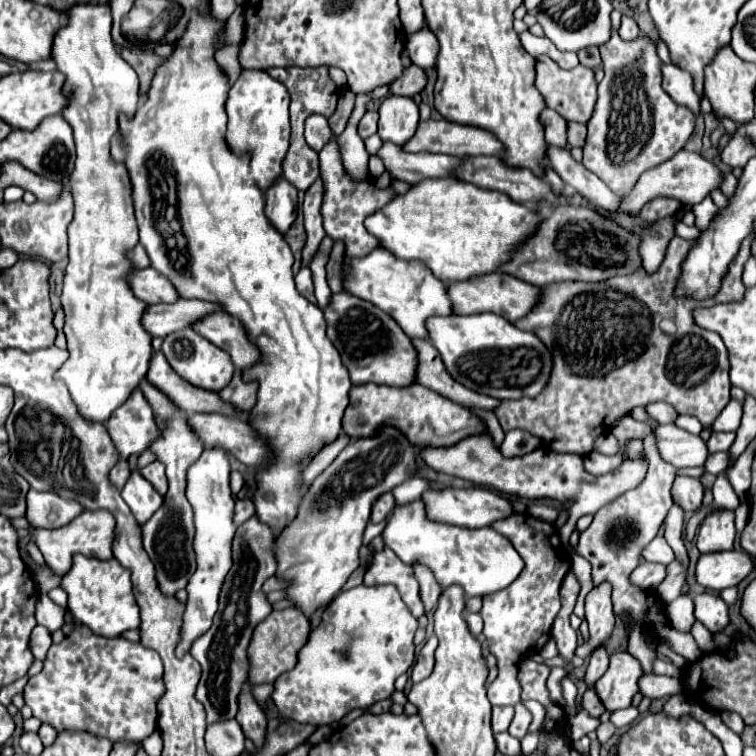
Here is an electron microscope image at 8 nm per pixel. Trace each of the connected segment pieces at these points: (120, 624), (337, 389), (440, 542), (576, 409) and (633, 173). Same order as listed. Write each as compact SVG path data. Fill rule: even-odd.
M80 553L74 555L70 571L60 581L60 587L68 593L68 611L76 621L102 637L116 637L128 629L136 629L140 625L140 617L130 575L130 569L124 569L116 559L100 561Z
M196 13L196 17L192 17L184 37L176 41L176 51L156 71L148 91L148 101L136 111L132 121L120 117L124 143L114 139L112 159L126 163L130 171L140 243L144 245L152 267L174 283L180 297L220 303L228 313L244 323L248 335L252 335L252 341L262 349L262 363L242 371L242 375L246 381L258 381L260 385L250 423L260 431L262 437L270 441L270 447L276 453L276 463L270 469L258 473L254 503L258 519L280 533L284 525L296 517L296 509L304 493L300 489L300 471L304 469L304 461L318 453L324 443L334 441L342 431L340 421L348 405L352 383L336 347L326 335L322 311L302 297L294 287L292 251L264 215L264 197L248 173L248 157L232 155L224 141L224 103L228 99L230 87L226 75L214 61L220 29L222 23L212 19L212 15L204 19ZM170 187L174 187L174 197L178 203L182 239L178 239L172 229L174 215L170 213Z
M416 499L406 505L396 505L386 519L382 539L384 539L384 547L392 549L400 561L404 561L406 565L426 565L434 573L434 577L442 589L446 589L450 585L460 585L464 589L466 597L482 597L482 595L500 591L500 589L508 587L524 569L522 557L518 555L514 545L504 535L496 533L494 529L468 529L468 527L456 527L456 525L432 521L426 515L422 499Z
M752 237L744 241L736 261L732 261L720 293L704 301L674 297L674 283L680 275L680 265L688 249L692 247L692 241L686 239L670 241L666 249L666 261L662 261L656 275L646 275L644 269L640 269L640 273L632 273L632 277L612 277L602 283L562 281L556 285L548 285L542 291L540 305L532 313L528 313L528 317L516 321L516 327L536 333L552 349L556 357L552 381L548 381L548 389L544 389L544 393L540 393L540 397L536 399L524 397L520 401L502 401L500 409L496 409L496 417L502 429L524 429L540 437L546 447L556 449L558 453L584 455L592 451L594 441L600 435L606 435L610 431L616 419L628 415L632 407L652 401L670 403L680 415L692 415L702 425L712 425L730 401L730 361L722 337L718 337L718 333L700 329L692 313L697 308L709 308L718 303L738 303L744 299L742 271L744 263L750 259L750 243ZM662 319L672 319L676 323L676 333L664 333L660 329Z
M612 29L610 39L608 39L604 45L600 45L600 55L602 55L602 63L604 63L604 79L598 83L598 101L596 101L594 113L592 113L590 121L588 121L588 137L586 137L586 143L584 143L584 165L586 165L586 169L590 169L592 173L596 173L616 195L624 195L624 193L636 183L636 177L640 177L640 173L644 173L646 169L652 169L652 167L660 165L660 161L668 161L670 157L674 157L674 155L684 147L684 143L688 141L688 137L690 137L692 131L694 131L696 117L694 117L694 113L692 113L688 107L678 105L676 101L672 101L672 97L662 89L662 59L660 59L658 53L656 53L656 41L654 41L652 37L640 35L640 37L632 39L632 41L624 41L624 39L618 35L618 31Z

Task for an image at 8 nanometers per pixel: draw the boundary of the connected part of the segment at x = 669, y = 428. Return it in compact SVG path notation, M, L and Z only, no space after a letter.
M674 423L658 425L654 429L654 435L656 435L656 449L664 461L680 469L704 465L708 449L700 435L682 431Z

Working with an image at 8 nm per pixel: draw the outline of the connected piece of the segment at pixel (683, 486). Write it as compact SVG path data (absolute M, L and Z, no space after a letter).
M678 475L672 485L672 499L678 507L682 507L686 513L694 513L704 497L704 487L698 479Z

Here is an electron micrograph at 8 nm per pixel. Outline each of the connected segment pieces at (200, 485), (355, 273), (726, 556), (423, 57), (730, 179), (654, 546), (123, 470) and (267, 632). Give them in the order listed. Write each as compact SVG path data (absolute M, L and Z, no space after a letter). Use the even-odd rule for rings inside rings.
M206 447L202 451L196 463L192 463L188 469L186 493L194 507L194 525L196 525L194 549L196 549L198 569L186 585L188 603L186 603L184 625L182 625L182 643L176 649L178 657L182 657L192 647L192 641L196 637L200 637L202 633L210 629L214 613L218 609L218 593L220 593L222 581L232 565L232 537L236 533L236 525L232 523L234 499L230 489L230 463L228 463L228 453L224 449Z
M382 247L374 249L368 257L354 259L346 267L344 289L384 309L404 329L404 333L408 333L408 337L424 341L430 341L426 329L428 317L454 313L454 305L448 297L448 285L444 281L432 277L432 271L422 261L402 261Z
M716 551L704 553L696 563L696 581L712 591L722 591L726 587L738 585L752 569L752 557L744 551Z
M424 25L416 33L412 33L406 41L406 49L410 53L410 59L414 65L420 65L424 69L432 69L436 65L436 53L438 53L438 39L434 31Z
M722 173L722 187L720 187L720 191L726 195L726 197L732 197L732 193L734 193L734 189L736 189L736 177L732 175L732 173Z
M654 537L654 541L644 549L644 559L646 561L654 561L654 563L670 563L674 559L674 551L672 547L666 543L664 537Z
M118 461L118 465L112 469L110 477L112 477L112 483L114 483L118 489L122 489L122 485L124 485L124 483L128 481L128 477L130 477L130 463L128 463L128 461Z
M294 607L272 611L268 619L264 619L260 625L256 625L250 647L248 647L248 681L252 685L264 685L274 683L278 675L290 671L296 665L296 653L304 645L310 633L310 621Z

